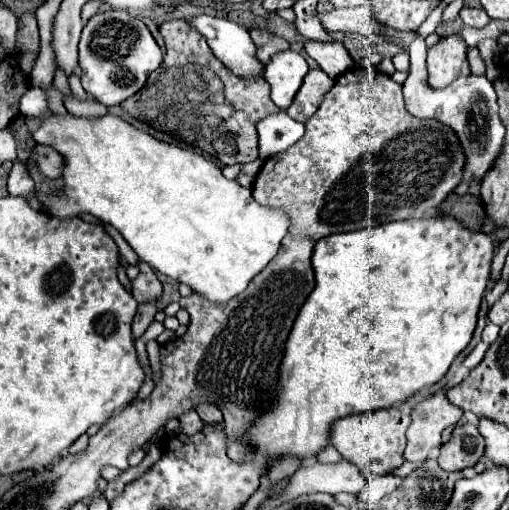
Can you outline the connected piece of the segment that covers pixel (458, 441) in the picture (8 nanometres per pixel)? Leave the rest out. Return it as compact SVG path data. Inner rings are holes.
M464 424L454 428L450 442L442 444L438 464L446 472L456 472L474 466L484 454L484 438L476 424Z

